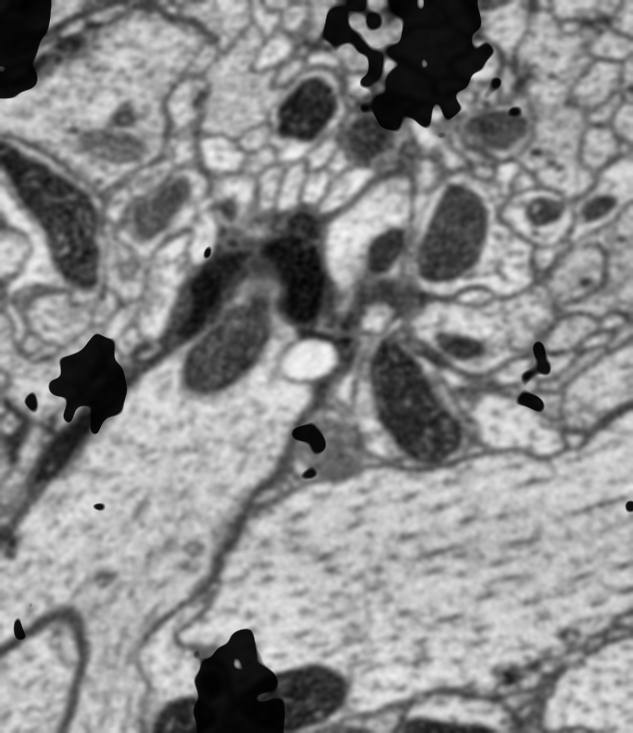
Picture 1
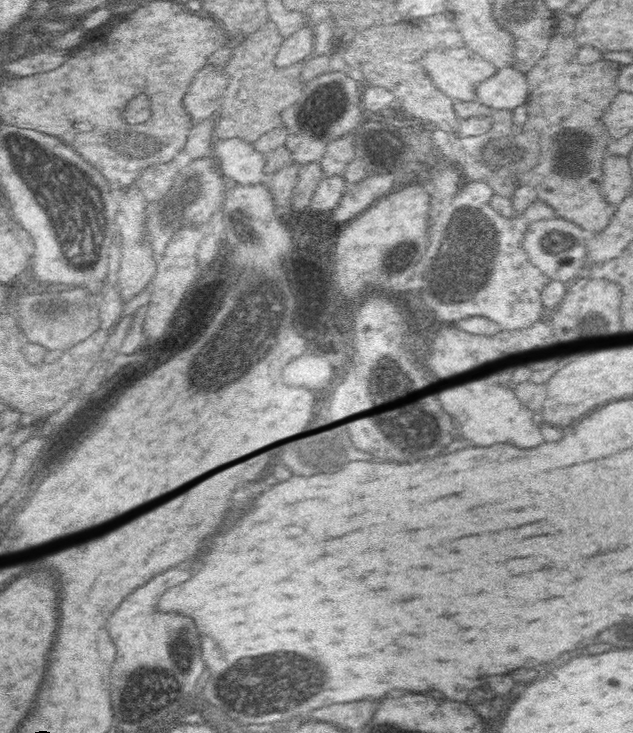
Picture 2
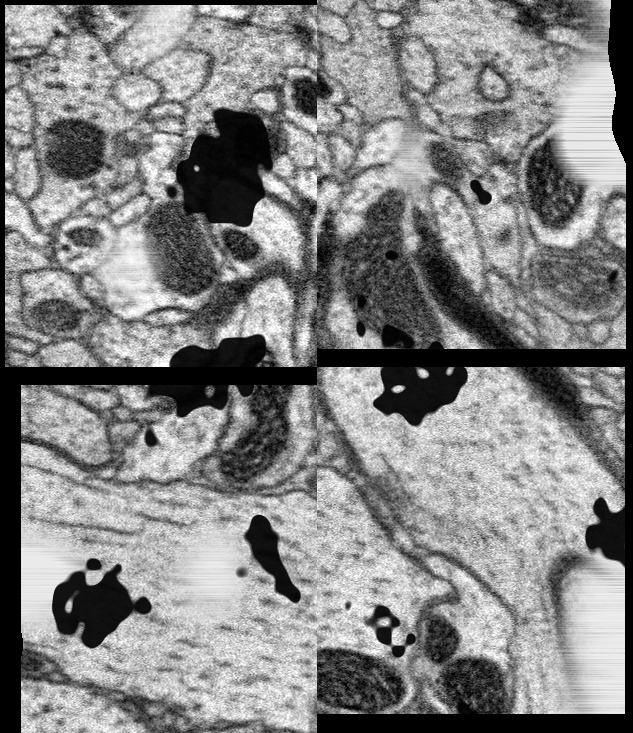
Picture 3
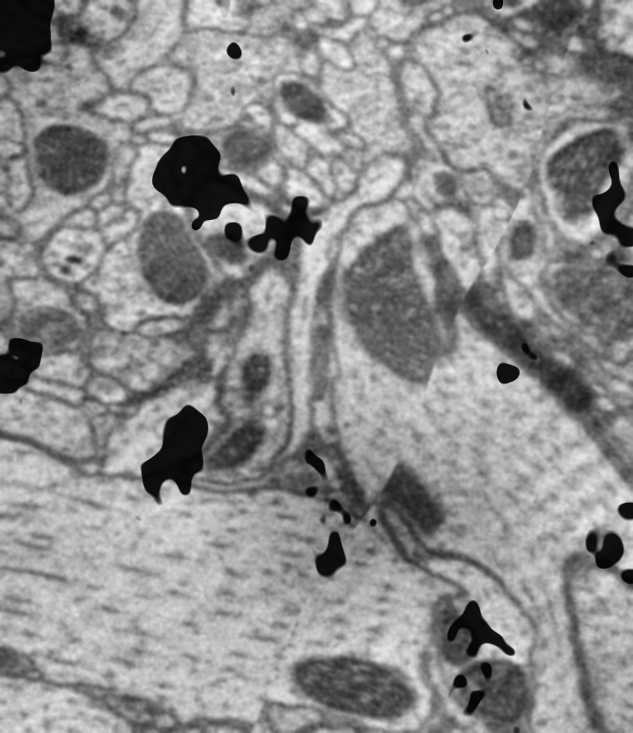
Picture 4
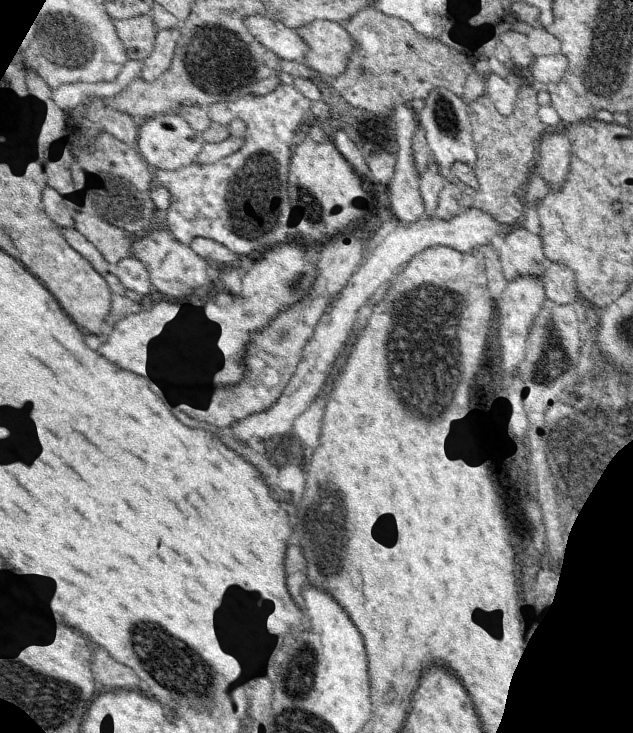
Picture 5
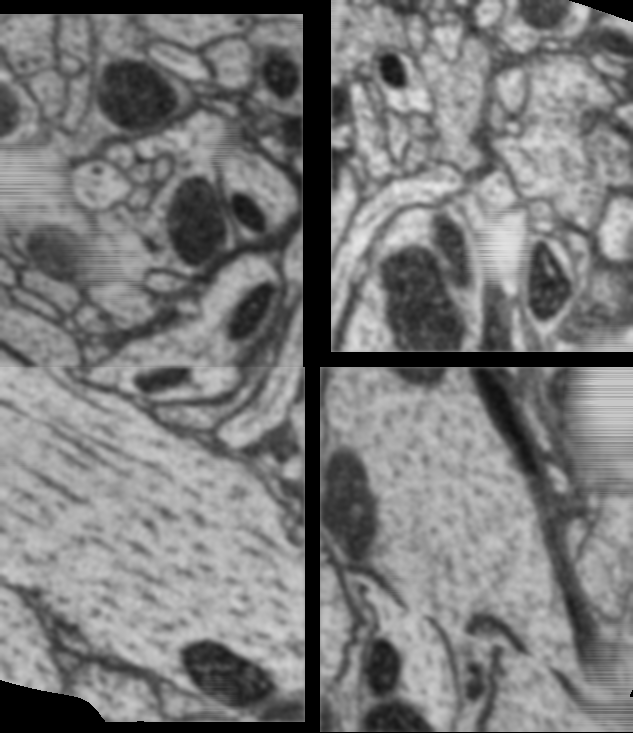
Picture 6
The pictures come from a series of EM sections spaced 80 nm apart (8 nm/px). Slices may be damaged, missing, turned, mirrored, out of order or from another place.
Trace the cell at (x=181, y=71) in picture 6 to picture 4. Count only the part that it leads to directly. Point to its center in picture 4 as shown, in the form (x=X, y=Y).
(x=122, y=105)

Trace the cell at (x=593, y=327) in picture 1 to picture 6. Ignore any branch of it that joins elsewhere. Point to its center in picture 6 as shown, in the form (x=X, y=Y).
(x=67, y=296)

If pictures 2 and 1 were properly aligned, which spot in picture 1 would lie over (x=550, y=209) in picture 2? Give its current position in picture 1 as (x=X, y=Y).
(x=535, y=182)

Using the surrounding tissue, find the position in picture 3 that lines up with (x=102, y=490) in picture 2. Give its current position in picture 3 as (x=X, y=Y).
(x=526, y=454)

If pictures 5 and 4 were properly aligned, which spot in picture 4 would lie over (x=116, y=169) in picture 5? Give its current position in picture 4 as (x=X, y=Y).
(x=39, y=306)

